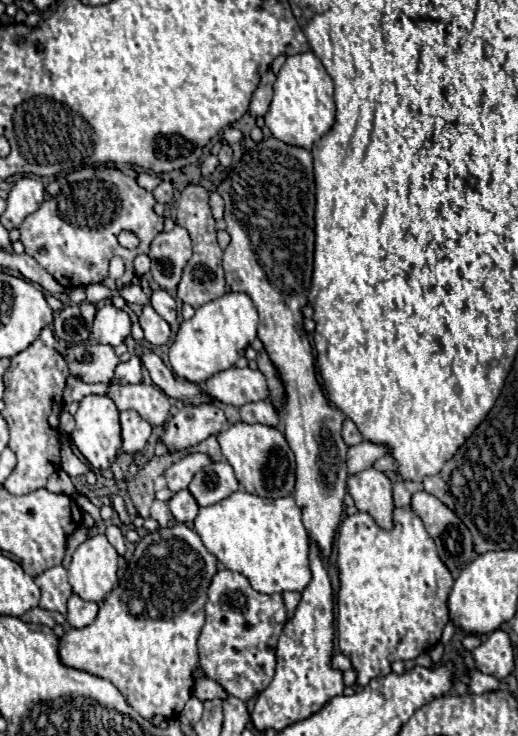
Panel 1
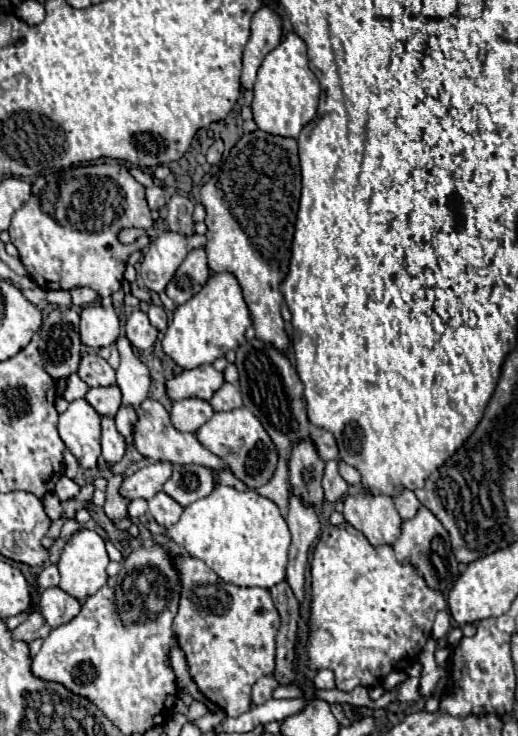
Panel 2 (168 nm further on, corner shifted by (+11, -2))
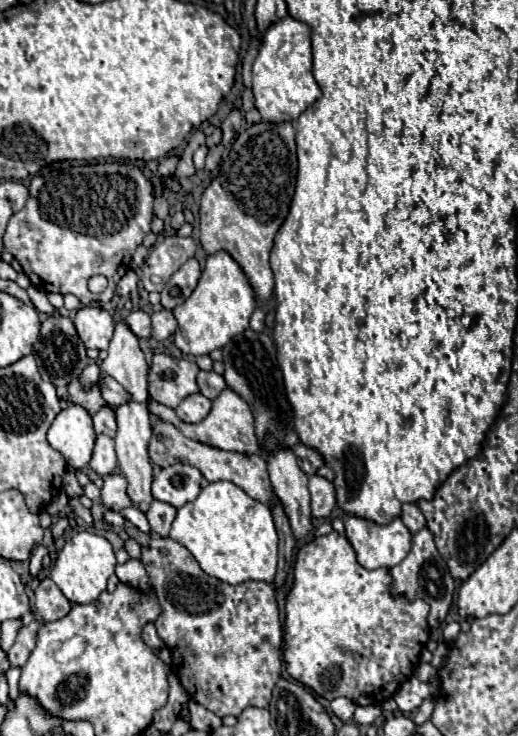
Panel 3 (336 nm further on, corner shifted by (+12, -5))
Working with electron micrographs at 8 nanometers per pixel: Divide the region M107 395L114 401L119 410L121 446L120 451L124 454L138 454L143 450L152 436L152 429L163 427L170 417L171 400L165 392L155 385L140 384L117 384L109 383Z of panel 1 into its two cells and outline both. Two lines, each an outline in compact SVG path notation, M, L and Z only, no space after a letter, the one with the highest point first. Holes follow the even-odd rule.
M111 382L107 392L119 411L137 412L149 427L163 427L170 417L170 397L158 386Z
M119 411L121 446L120 451L124 454L138 454L143 450L152 436L152 427L145 420L141 420L137 412Z

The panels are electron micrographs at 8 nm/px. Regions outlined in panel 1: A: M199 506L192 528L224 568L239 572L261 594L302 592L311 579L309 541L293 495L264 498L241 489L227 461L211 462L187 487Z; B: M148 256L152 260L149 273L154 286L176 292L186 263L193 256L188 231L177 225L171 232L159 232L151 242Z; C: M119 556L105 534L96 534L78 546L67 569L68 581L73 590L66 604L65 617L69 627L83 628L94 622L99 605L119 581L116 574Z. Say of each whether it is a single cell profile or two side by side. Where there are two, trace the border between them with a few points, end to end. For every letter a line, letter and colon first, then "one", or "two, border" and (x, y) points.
A: two, border (240, 489), (236, 489), (214, 503), (199, 507)
B: one
C: two, border (73, 593), (75, 592), (83, 599), (95, 601), (99, 604)

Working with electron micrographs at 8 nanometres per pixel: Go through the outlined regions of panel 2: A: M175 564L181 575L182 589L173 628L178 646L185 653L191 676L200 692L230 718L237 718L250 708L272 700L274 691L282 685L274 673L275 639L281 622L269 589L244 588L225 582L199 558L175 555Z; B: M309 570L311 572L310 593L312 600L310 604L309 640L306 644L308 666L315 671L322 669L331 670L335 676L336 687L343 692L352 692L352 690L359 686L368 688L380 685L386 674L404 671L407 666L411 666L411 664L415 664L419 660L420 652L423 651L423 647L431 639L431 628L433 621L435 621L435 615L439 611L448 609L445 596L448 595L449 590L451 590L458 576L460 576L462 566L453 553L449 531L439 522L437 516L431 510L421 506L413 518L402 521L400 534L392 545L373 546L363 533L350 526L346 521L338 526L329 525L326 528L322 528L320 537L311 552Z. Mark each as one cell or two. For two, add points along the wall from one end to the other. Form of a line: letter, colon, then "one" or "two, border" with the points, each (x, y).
A: two, border (273, 673), (263, 675), (252, 686), (250, 707)
B: two, border (392, 545), (393, 553), (401, 561), (408, 560), (431, 588), (438, 589), (445, 595)

